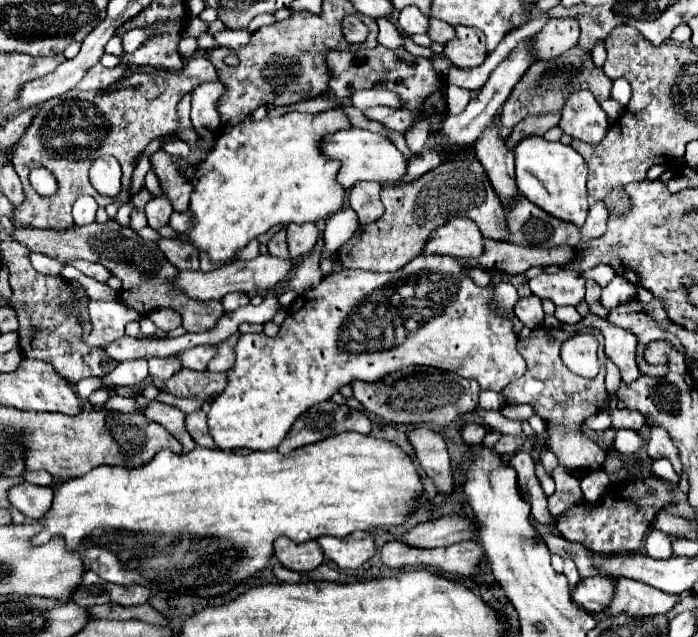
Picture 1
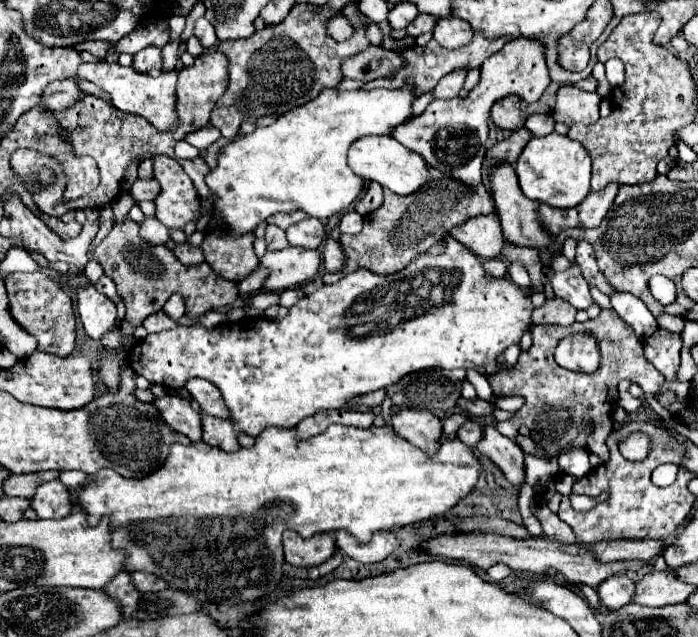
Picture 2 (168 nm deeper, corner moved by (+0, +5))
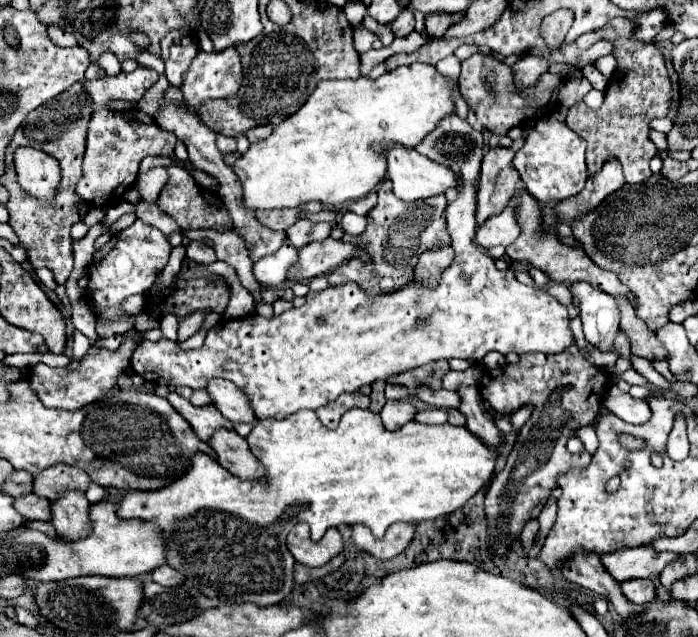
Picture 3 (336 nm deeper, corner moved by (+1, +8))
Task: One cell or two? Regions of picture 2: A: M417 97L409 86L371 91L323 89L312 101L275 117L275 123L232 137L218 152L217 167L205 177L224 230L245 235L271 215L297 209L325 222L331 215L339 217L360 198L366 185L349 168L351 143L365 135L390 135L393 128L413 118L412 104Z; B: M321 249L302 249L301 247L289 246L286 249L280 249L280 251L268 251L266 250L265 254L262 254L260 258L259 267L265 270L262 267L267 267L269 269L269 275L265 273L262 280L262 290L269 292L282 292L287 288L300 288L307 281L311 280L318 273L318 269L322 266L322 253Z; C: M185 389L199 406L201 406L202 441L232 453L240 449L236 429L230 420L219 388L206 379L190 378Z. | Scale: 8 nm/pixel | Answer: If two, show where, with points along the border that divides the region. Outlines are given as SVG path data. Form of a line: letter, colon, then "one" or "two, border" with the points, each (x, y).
A: one
B: one
C: two, border (201, 413), (215, 416), (229, 420)

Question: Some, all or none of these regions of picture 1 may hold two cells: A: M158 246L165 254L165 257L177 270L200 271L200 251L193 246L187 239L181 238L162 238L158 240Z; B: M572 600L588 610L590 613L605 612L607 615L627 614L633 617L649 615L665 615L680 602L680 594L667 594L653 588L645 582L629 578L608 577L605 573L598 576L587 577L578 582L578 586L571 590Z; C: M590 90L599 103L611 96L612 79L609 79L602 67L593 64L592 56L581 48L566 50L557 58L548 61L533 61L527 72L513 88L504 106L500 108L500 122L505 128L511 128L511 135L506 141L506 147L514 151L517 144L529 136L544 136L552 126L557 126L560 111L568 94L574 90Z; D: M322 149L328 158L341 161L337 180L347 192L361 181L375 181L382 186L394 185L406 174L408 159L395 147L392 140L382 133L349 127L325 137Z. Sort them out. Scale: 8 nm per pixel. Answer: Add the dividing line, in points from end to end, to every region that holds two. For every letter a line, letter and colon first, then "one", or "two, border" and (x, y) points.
A: one
B: two, border (614, 579), (613, 596), (605, 607), (606, 612)
C: two, border (559, 113), (528, 114), (511, 128)
D: one

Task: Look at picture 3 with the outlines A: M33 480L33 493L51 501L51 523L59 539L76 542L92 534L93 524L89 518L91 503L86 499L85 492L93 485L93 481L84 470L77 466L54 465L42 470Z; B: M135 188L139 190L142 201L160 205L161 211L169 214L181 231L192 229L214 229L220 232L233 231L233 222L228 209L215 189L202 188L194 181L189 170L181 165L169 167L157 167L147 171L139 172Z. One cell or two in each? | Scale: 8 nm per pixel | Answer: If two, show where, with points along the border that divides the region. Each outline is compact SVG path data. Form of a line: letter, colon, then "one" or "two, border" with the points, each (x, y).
A: two, border (84, 493), (77, 489), (69, 489), (57, 499), (51, 501)
B: two, border (166, 167), (167, 182), (161, 188), (157, 201)

